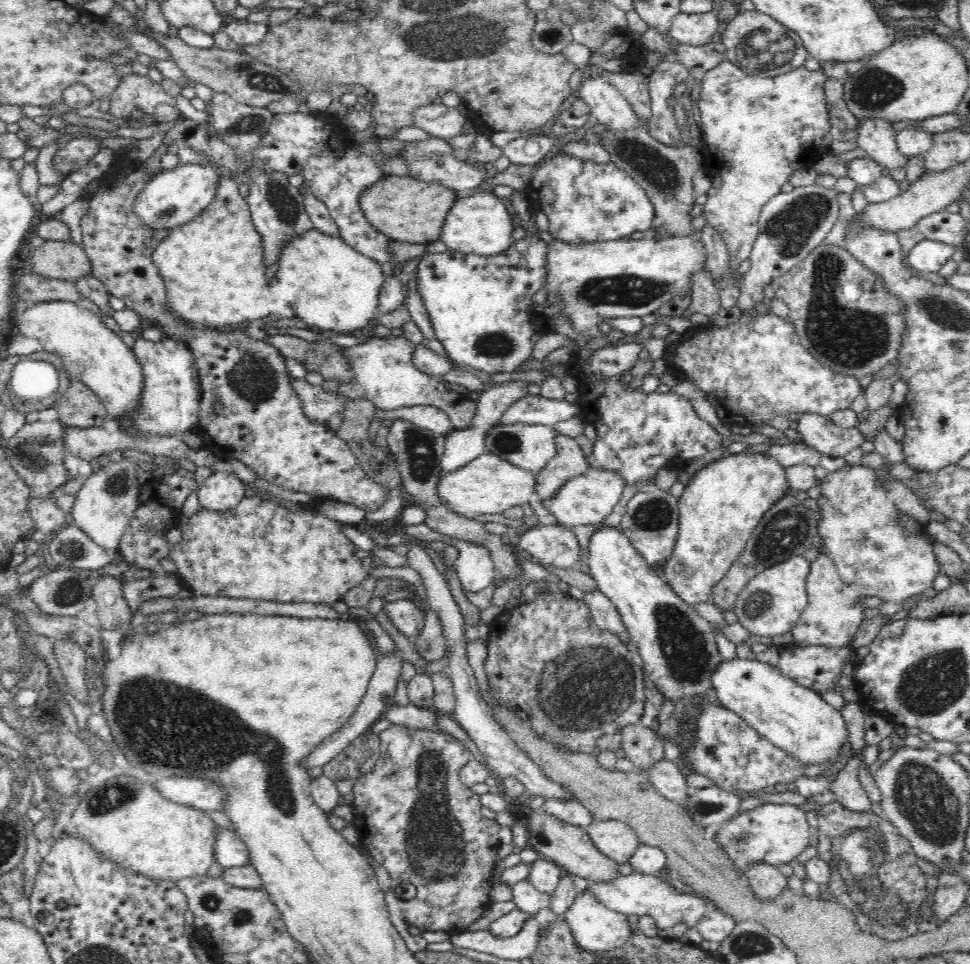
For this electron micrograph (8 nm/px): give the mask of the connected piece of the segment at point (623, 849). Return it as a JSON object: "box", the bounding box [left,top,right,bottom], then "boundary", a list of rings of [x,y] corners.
{"box":[585,819,641,863],"boundary":[[[593,819],[585,829],[599,851],[618,863],[628,862],[641,843],[638,835],[618,820]]]}

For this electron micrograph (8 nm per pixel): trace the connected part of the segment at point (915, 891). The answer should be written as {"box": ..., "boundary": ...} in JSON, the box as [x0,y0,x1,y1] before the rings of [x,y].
{"box":[817,802,929,941],"boundary":[[[839,802],[821,806],[817,820],[817,856],[830,865],[828,892],[837,898],[838,903],[853,912],[862,931],[888,941],[898,941],[919,934],[918,922],[923,919],[923,916],[918,917],[919,910],[929,894],[926,891],[926,874],[918,868],[914,851],[899,830],[884,816],[872,811],[850,811]]]}

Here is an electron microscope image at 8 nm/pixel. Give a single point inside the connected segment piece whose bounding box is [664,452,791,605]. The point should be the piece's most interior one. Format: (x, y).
(722, 504)

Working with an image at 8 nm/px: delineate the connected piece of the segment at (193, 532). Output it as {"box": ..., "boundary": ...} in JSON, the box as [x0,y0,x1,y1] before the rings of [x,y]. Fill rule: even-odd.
{"box":[170,495,368,605],"boundary":[[[254,495],[252,497],[244,497],[238,505],[230,510],[206,510],[202,508],[196,514],[192,515],[188,522],[183,526],[183,539],[179,545],[170,545],[171,562],[174,563],[175,569],[173,573],[179,576],[181,588],[190,590],[194,596],[226,596],[230,598],[249,598],[252,600],[271,600],[272,602],[315,602],[331,605],[334,602],[342,601],[346,592],[354,586],[360,584],[368,574],[368,566],[361,563],[362,559],[358,559],[354,555],[354,550],[360,549],[340,531],[340,522],[330,520],[317,510],[318,502],[314,504],[302,505],[303,510],[300,513],[294,513],[286,509],[286,507],[274,501],[264,501],[262,497]]]}

